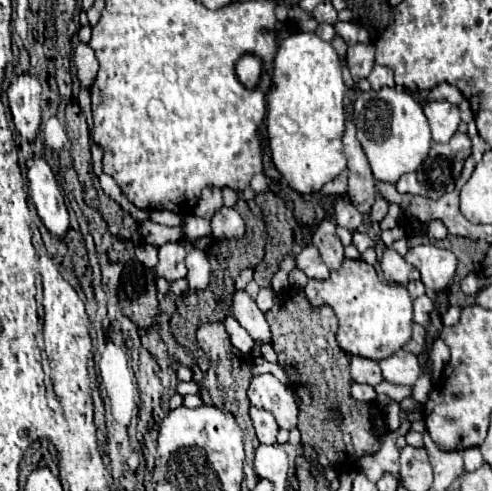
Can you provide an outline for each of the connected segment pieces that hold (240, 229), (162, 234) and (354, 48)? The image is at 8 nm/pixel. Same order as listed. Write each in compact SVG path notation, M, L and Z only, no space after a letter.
M222 207L210 221L216 239L240 239L244 235L244 219L228 207Z
M144 221L140 223L140 229L138 229L138 235L154 245L154 247L160 247L168 241L182 241L184 239L184 231L182 231L182 225L178 227L166 227L166 225L158 225L154 221Z
M364 43L350 45L346 59L348 59L348 69L352 73L354 85L358 85L358 81L364 79L374 67L374 47Z

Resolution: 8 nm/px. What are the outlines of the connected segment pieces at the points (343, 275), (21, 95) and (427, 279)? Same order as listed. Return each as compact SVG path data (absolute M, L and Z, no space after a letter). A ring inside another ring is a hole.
M346 259L342 269L332 271L324 281L310 279L304 293L314 307L330 305L334 309L338 319L338 343L350 355L380 361L394 355L410 341L414 323L408 289L398 283L382 283L376 269L362 259Z
M20 75L12 81L8 89L10 113L14 119L14 127L22 139L34 141L42 121L42 107L40 107L40 83L32 75Z
M418 245L408 249L404 259L420 271L426 289L444 291L454 281L458 257L448 249L438 249L434 245Z

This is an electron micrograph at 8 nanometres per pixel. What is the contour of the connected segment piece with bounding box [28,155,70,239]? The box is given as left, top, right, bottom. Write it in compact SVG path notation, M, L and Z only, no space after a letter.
M34 155L28 161L28 181L30 181L30 201L34 203L42 223L46 225L46 229L58 237L64 239L70 221L68 221L68 211L64 205L64 197L62 191L54 179L52 169L48 167L48 163L44 161L44 157Z

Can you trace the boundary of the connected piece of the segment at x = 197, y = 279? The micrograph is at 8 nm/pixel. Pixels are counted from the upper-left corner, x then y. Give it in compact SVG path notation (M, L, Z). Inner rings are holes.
M190 249L186 255L186 267L188 267L188 283L190 289L204 289L210 281L210 261L204 251Z

